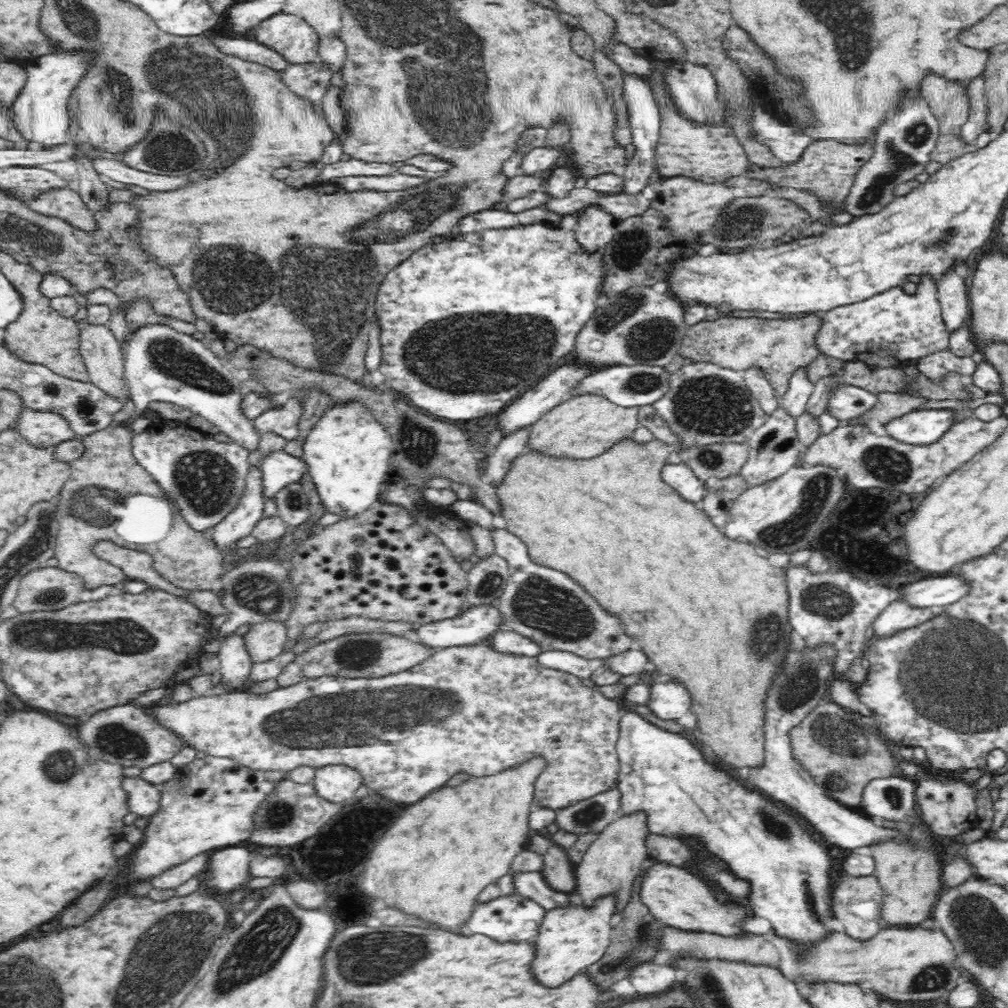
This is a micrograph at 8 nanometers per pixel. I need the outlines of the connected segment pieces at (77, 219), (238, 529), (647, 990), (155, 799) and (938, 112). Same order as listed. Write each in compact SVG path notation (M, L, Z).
M66 186L64 188L50 188L30 200L22 200L17 194L11 194L11 192L7 192L7 196L25 203L31 211L50 217L58 217L85 231L96 228L93 213L84 204L80 194Z
M251 466L247 472L245 491L239 504L214 527L213 540L221 550L236 548L237 542L248 537L263 519L265 498L262 476L261 469Z
M648 962L634 966L628 972L628 977L636 994L656 994L656 992L662 992L674 984L676 972L670 966L658 966Z
M126 777L123 780L123 788L128 796L128 812L134 813L137 818L150 818L160 809L160 786L147 783L140 777Z
M932 72L926 74L915 93L926 99L933 115L937 117L940 134L961 134L961 126L965 123L968 117L968 95L962 84L957 81L945 79L943 76Z

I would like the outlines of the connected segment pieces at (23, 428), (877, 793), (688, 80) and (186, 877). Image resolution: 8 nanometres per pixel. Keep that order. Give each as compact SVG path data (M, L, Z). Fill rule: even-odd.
M30 408L23 409L14 427L28 443L38 447L56 447L76 437L62 415Z
M905 776L878 777L863 789L860 808L878 822L890 822L909 817L917 810L917 780Z
M687 61L674 62L663 77L669 86L669 92L674 97L677 111L682 116L700 124L728 123L724 117L724 107L716 97L718 91L716 91L715 76L705 66Z
M202 853L185 863L165 870L164 874L156 876L151 880L153 888L160 890L170 890L178 888L182 883L190 882L194 876L201 875L208 862L209 853Z

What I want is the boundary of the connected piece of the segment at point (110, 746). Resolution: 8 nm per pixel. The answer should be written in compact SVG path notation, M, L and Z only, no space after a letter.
M126 703L102 709L91 715L90 719L77 725L82 736L81 742L90 750L90 756L109 764L122 766L123 769L136 767L150 768L163 761L171 762L187 745L171 730L162 727L144 708Z

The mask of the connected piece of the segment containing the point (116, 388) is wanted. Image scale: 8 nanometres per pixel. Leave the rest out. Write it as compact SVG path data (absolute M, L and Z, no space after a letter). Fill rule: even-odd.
M87 322L80 324L80 352L87 366L90 381L110 397L116 397L124 404L133 401L123 378L123 352L120 343L108 326L89 326Z

